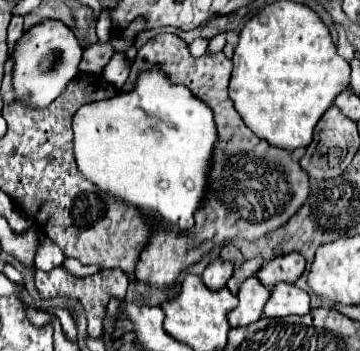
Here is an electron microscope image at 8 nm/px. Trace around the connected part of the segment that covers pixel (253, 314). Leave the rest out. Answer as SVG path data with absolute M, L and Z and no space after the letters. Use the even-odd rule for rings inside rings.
M257 276L247 278L237 292L239 304L237 308L233 308L231 312L227 312L227 322L231 328L239 328L239 326L249 326L253 322L257 322L261 318L263 306L269 300L269 288L265 288Z

